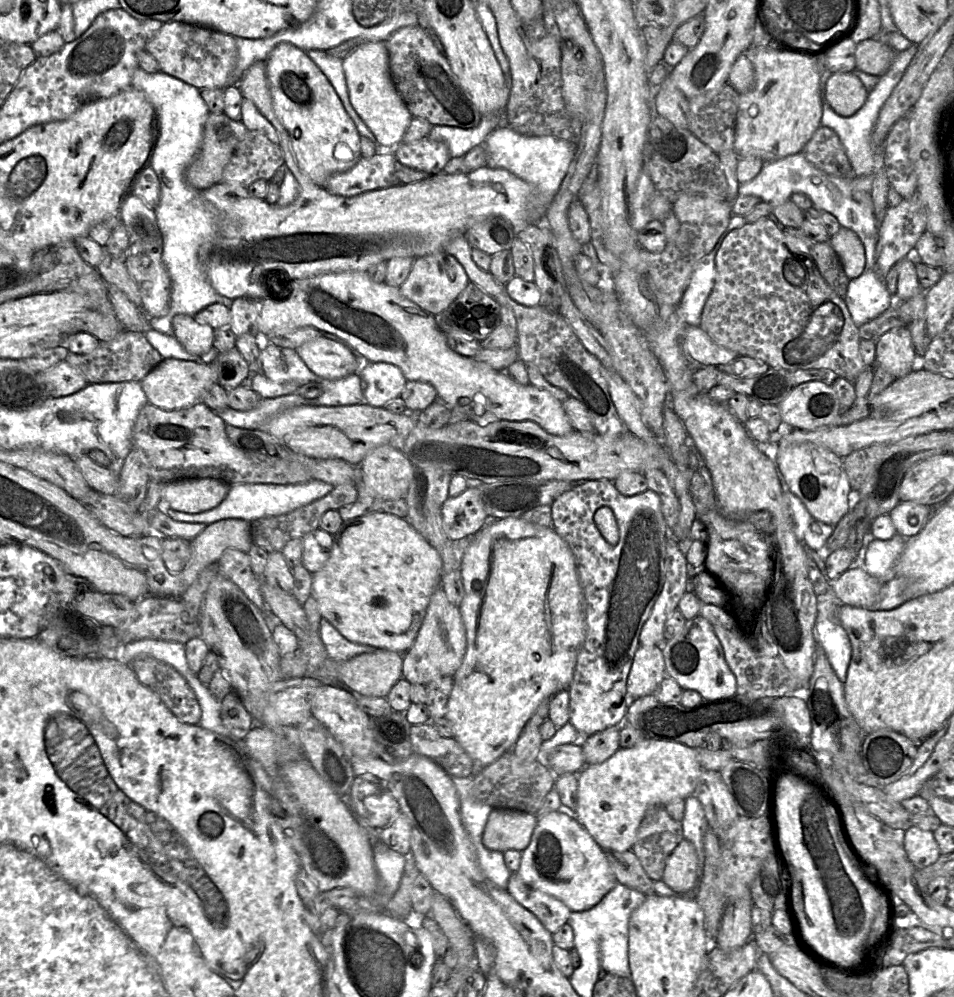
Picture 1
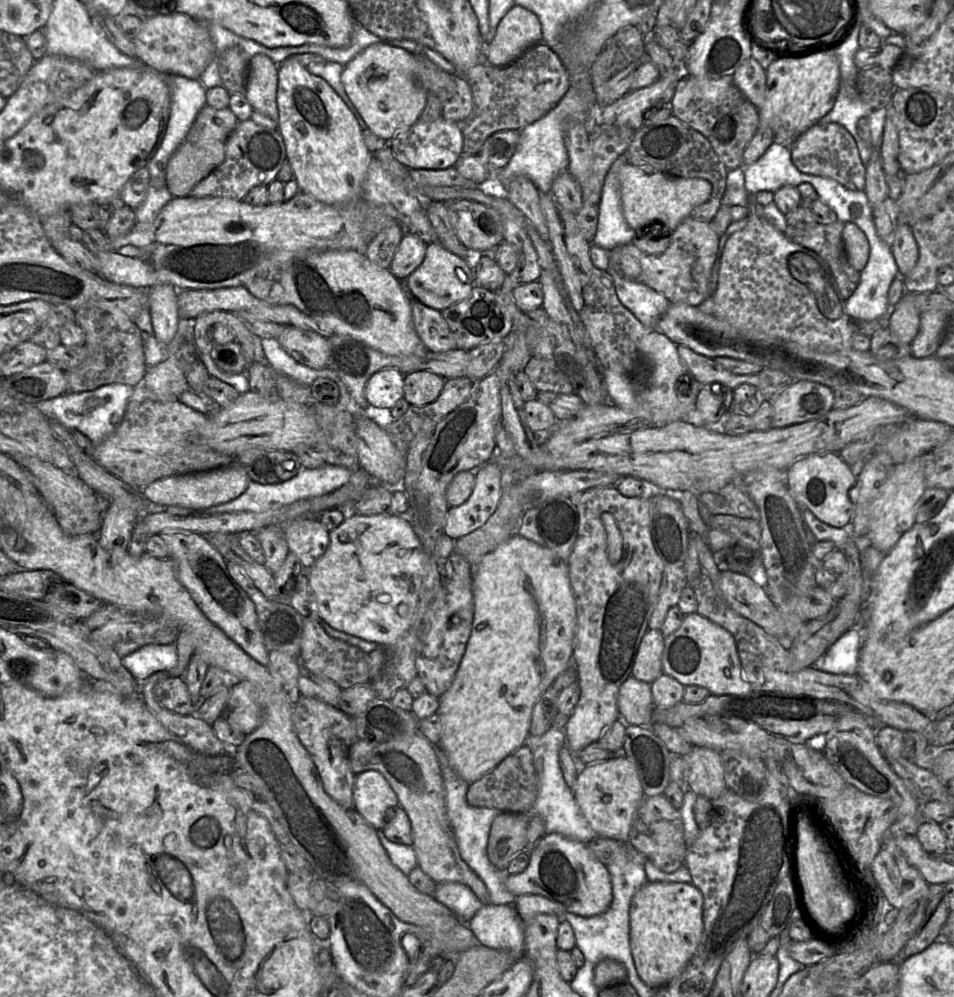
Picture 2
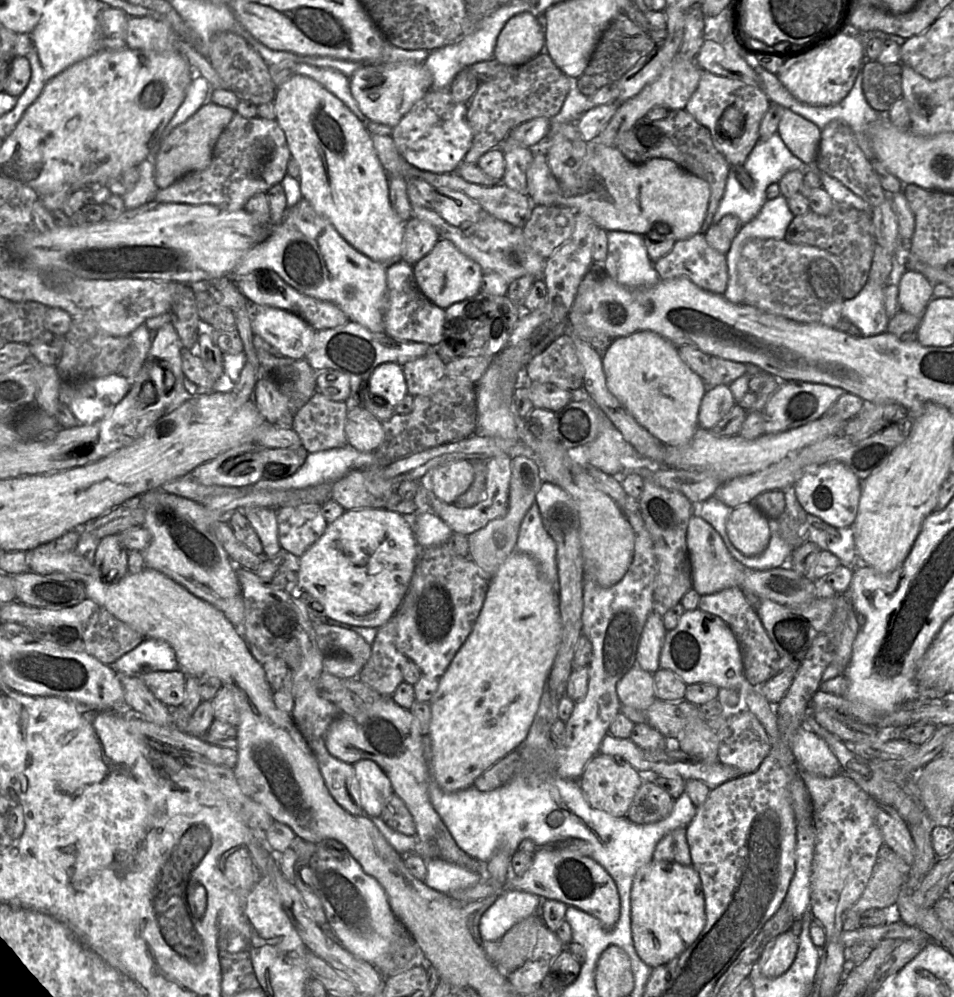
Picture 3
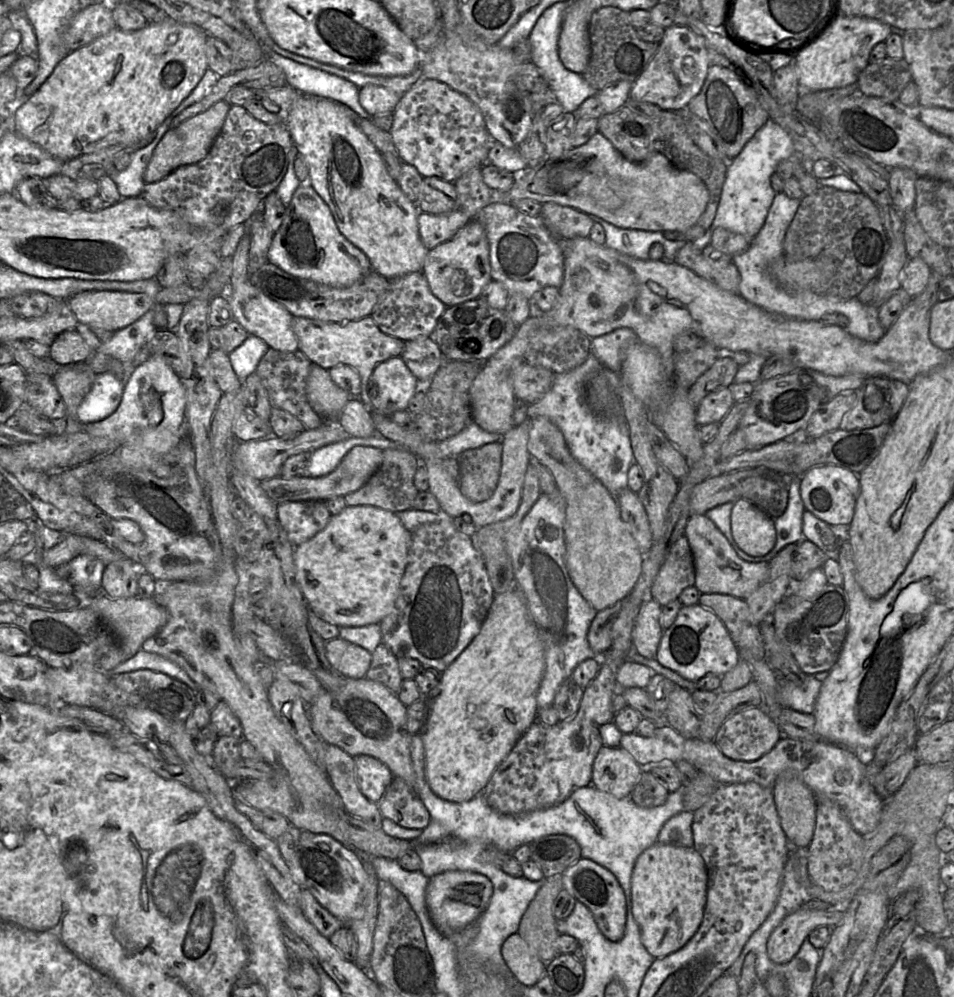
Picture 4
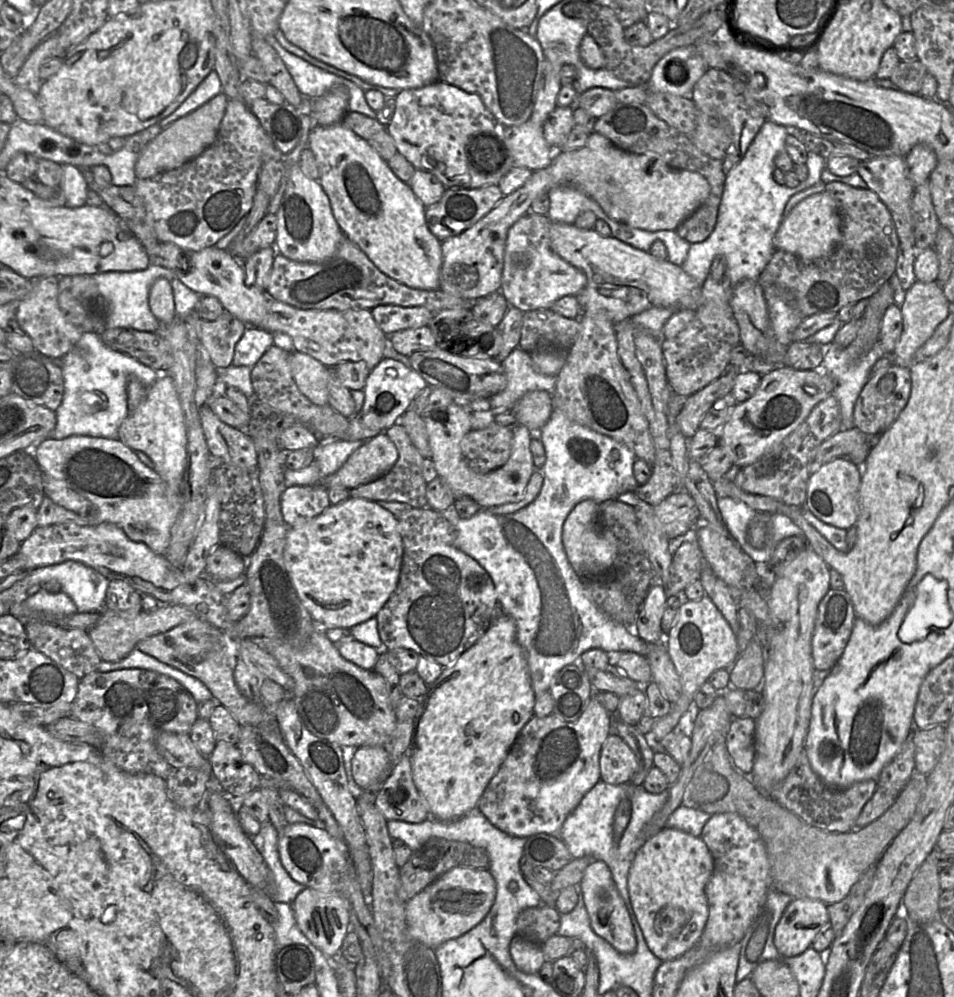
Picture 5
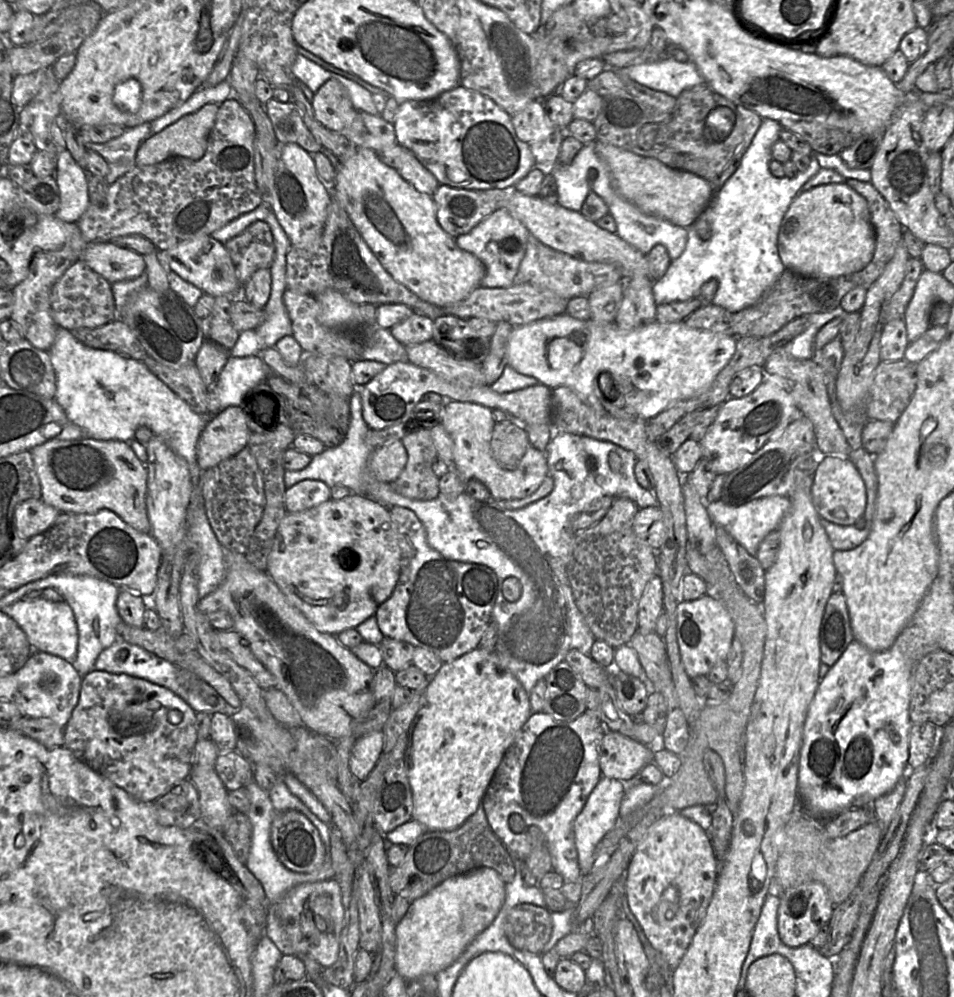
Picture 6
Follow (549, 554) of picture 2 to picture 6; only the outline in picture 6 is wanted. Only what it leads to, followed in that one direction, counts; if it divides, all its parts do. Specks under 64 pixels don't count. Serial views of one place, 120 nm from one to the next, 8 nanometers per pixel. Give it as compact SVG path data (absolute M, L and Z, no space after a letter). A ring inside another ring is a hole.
M477 647L451 662L443 663L437 673L427 680L419 708L406 732L404 763L413 797L413 819L419 821L431 832L454 831L462 826L476 812L507 749L532 713L529 694L527 694L520 682L512 674L498 666L498 660L494 651L487 651Z

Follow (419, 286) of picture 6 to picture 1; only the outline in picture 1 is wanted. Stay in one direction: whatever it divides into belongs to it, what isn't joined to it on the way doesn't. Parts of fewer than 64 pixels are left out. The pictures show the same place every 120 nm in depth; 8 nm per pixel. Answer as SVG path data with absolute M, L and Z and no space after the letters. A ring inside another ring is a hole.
M282 42L265 64L274 110L289 133L296 160L316 185L324 187L330 176L350 170L361 159L361 135L334 87L305 51Z

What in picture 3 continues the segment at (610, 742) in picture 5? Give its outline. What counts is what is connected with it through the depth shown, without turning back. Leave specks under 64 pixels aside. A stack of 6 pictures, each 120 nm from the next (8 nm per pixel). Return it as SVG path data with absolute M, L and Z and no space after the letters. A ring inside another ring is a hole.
M598 753L586 765L578 784L589 805L614 817L626 817L635 794L644 780L628 762Z

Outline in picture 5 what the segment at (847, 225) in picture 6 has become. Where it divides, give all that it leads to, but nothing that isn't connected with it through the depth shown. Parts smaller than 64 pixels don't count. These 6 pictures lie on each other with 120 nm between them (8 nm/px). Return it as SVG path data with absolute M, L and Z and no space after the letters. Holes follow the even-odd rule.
M821 192L802 200L784 216L774 236L774 251L786 251L805 262L813 262L831 254L840 241L840 235L838 204L829 193Z

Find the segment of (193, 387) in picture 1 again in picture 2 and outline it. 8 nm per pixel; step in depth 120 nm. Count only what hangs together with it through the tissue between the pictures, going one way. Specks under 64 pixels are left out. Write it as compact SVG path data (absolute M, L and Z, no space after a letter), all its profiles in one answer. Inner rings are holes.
M170 355L148 369L143 381L164 402L179 400L182 392L188 389L186 374L177 355Z

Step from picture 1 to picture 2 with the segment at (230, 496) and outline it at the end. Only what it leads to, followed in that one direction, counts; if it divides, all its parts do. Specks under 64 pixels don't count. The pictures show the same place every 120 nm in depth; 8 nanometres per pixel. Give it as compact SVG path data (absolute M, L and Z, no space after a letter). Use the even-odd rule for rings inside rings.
M325 464L315 469L304 468L301 465L301 468L299 469L298 473L294 477L286 481L274 483L274 484L261 484L256 481L250 480L246 489L238 497L224 504L212 506L205 509L196 509L195 514L189 514L189 515L194 515L194 516L214 515L214 514L221 514L221 513L243 512L243 511L250 511L250 512L257 512L257 513L264 512L273 507L284 507L300 500L315 498L330 493L336 490L337 488L343 486L344 484L346 484L349 481L351 475L352 475L351 470L338 465Z

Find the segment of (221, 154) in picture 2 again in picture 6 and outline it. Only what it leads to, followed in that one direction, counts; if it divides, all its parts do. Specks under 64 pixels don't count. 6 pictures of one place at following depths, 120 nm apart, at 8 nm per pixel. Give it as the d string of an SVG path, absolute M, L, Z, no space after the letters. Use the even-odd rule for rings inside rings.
M206 104L195 113L183 116L159 133L150 136L137 150L135 157L136 166L154 165L173 157L183 157L191 160L202 158L207 148L209 134L215 124L218 109L219 104Z

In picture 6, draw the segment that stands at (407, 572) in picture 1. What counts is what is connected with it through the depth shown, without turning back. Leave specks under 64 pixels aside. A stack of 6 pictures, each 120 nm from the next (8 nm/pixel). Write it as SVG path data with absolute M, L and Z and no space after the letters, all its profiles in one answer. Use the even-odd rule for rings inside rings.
M350 493L340 500L329 499L328 501L305 511L288 513L279 524L272 550L267 561L266 572L274 580L275 584L287 597L287 599L299 609L305 617L320 631L336 636L338 633L356 628L369 617L375 615L378 607L392 594L400 576L401 550L389 509L365 496Z

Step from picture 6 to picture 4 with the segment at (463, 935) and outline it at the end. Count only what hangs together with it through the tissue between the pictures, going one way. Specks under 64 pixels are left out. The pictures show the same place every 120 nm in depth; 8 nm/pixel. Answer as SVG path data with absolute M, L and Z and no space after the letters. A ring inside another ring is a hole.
M451 870L429 878L425 900L434 926L457 931L479 919L492 894L493 884L486 876L470 871Z

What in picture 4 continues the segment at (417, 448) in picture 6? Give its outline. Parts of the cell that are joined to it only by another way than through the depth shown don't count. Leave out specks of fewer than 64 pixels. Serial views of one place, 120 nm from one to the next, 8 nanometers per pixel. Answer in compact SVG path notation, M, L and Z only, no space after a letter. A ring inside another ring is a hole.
M388 448L384 450L380 467L358 490L344 496L346 506L371 505L392 512L412 509L419 491L414 485L414 475L420 465L419 458L409 450Z

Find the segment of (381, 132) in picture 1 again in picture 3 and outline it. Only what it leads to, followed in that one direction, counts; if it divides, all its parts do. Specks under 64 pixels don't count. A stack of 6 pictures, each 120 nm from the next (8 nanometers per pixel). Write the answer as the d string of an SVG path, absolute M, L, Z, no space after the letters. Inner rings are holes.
M424 63L364 64L350 76L349 82L351 94L367 119L394 128L432 88L432 75Z

